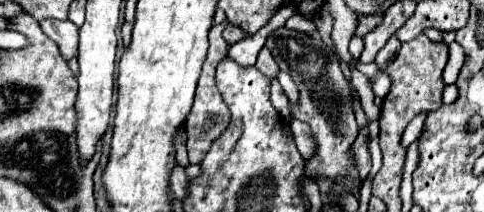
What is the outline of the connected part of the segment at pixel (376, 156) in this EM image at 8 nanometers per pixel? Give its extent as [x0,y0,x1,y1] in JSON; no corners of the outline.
[367,139,382,180]

